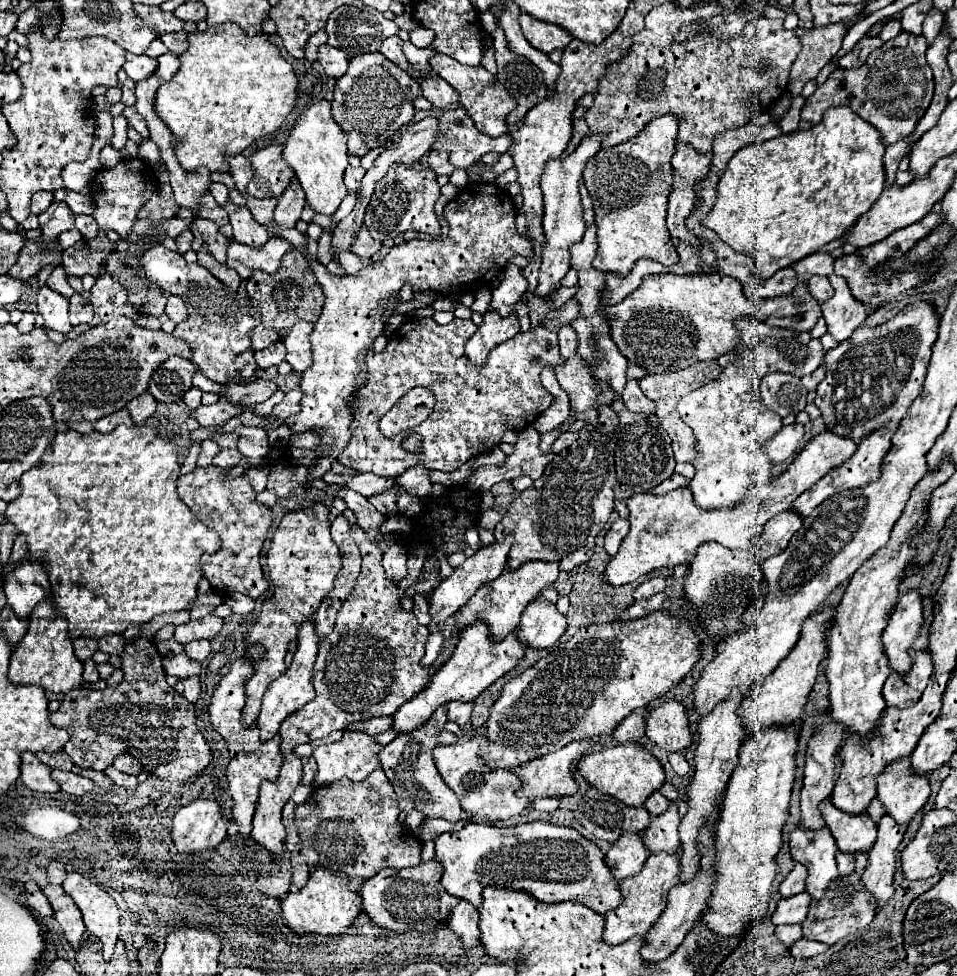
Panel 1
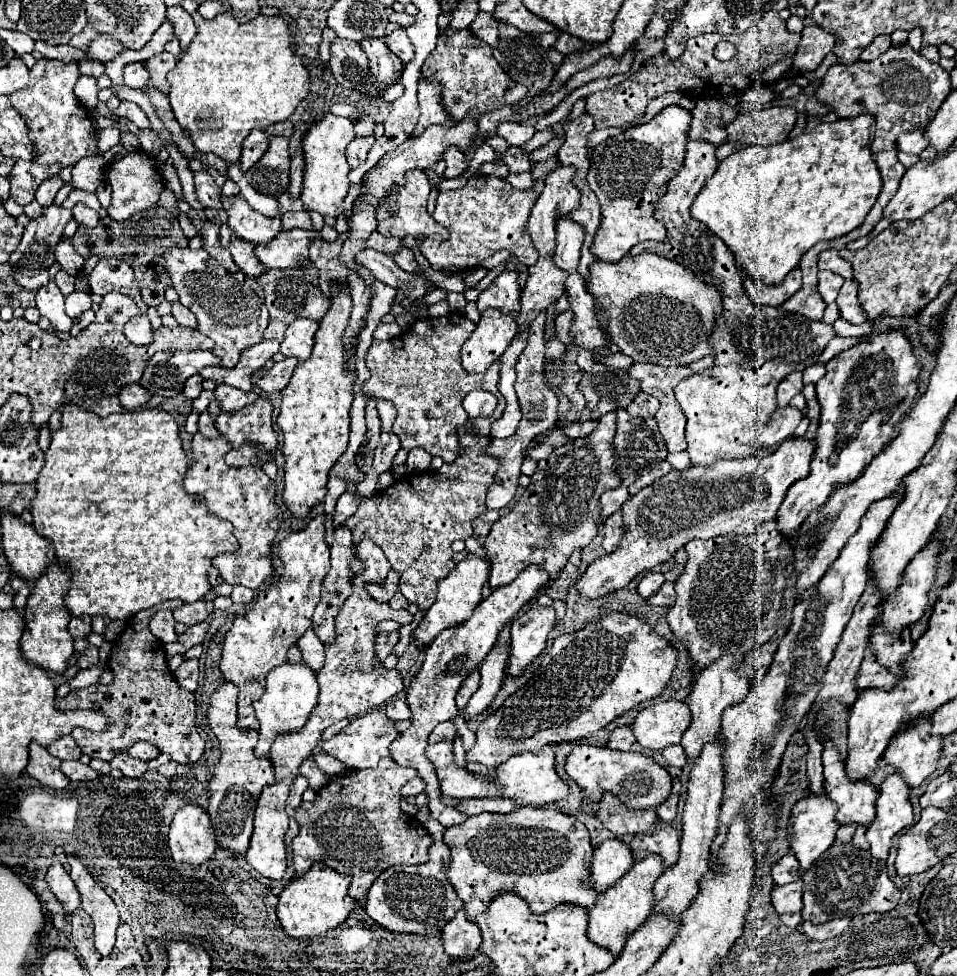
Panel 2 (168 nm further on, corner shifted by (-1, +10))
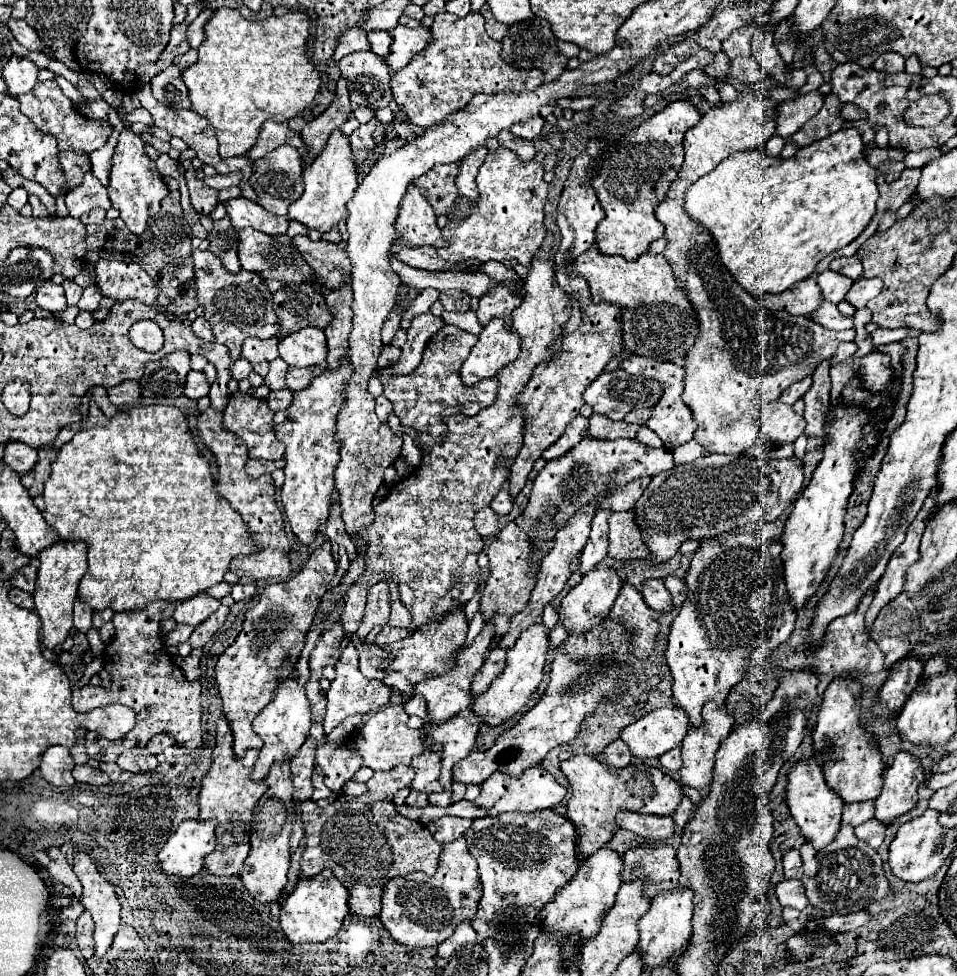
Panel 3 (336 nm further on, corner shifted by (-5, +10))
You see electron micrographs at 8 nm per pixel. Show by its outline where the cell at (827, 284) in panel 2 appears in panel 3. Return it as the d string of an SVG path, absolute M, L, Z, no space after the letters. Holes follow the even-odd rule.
M827 269L817 277L817 285L821 287L821 293L823 293L825 301L831 301L831 303L837 305L845 299L845 295L851 289L853 281L849 277L843 277L843 275Z

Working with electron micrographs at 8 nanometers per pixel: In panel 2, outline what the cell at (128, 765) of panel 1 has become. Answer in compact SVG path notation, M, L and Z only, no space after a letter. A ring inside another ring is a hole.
M139 741L139 743L135 743L127 753L129 753L131 757L139 759L139 761L151 761L151 759L155 759L155 757L159 755L159 749L157 749L155 745L147 743L147 741Z

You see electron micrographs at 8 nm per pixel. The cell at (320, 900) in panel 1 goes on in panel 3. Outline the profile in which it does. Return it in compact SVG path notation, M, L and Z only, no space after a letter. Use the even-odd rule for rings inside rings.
M323 869L319 875L309 879L299 879L295 891L287 897L281 907L281 927L291 943L323 943L337 935L343 925L343 919L349 915L347 905L349 893L333 877L329 869Z

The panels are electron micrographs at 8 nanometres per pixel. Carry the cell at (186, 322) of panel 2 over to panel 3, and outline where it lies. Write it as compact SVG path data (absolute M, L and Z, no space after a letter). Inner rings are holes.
M197 317L197 319L191 323L191 329L193 329L193 333L195 333L197 337L201 337L203 341L215 341L213 331L211 331L211 325L209 325L209 321L207 321L205 317Z

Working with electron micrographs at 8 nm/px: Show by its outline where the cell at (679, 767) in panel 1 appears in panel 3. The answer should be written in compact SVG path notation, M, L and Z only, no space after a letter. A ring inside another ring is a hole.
M675 747L667 753L663 753L659 757L659 763L665 767L665 769L671 769L671 771L679 771L681 769L681 749Z

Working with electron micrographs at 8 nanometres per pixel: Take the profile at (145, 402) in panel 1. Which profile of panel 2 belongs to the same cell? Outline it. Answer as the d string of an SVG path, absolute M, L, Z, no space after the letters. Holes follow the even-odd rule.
M135 383L135 385L127 385L121 389L119 393L119 401L125 409L133 411L133 409L139 409L141 405L145 405L147 401L151 399L151 393L141 385L141 383Z

